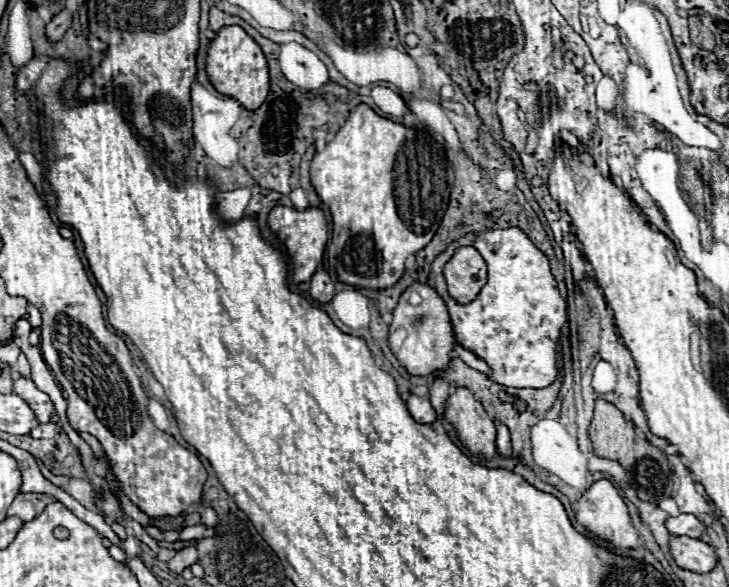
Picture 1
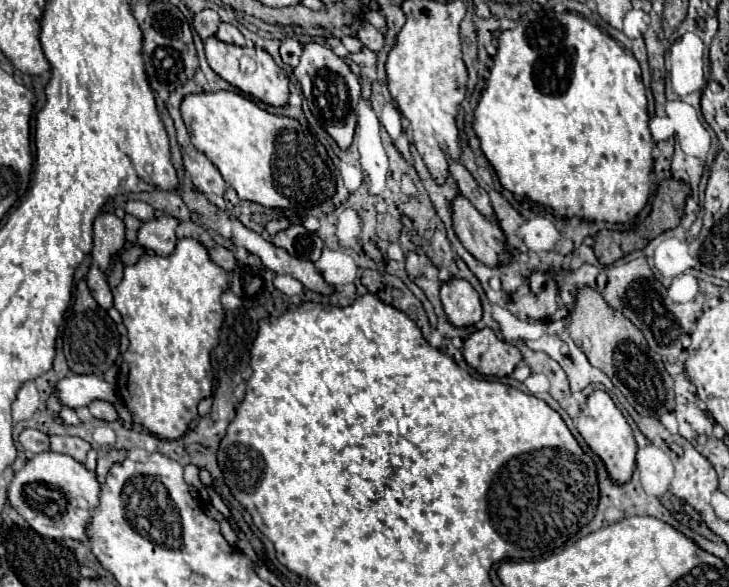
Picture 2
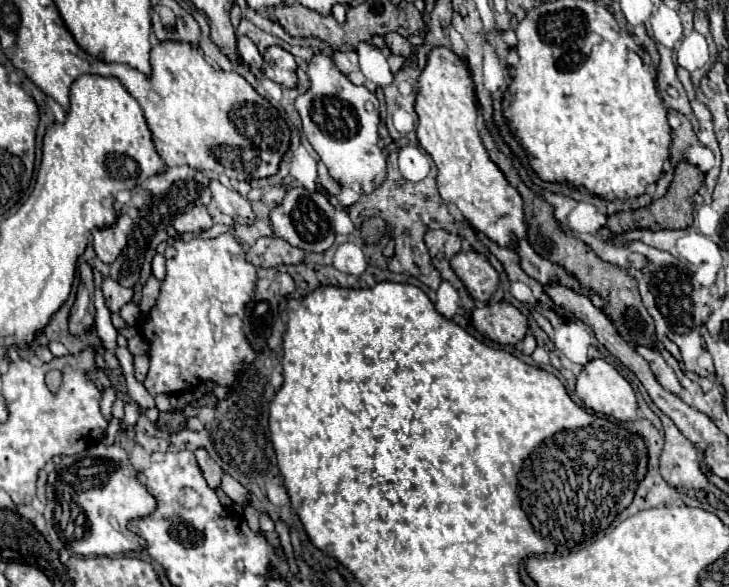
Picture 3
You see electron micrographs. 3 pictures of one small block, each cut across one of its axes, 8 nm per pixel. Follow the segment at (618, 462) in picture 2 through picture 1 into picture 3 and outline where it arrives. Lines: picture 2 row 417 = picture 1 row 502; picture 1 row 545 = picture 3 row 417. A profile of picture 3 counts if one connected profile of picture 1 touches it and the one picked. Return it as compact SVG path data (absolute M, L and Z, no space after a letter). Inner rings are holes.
M592 360L584 366L584 370L578 376L576 382L576 396L584 402L586 408L590 408L596 414L612 416L616 420L624 422L636 422L638 420L638 406L636 406L636 396L632 386L616 372L614 366L610 366L604 360Z

